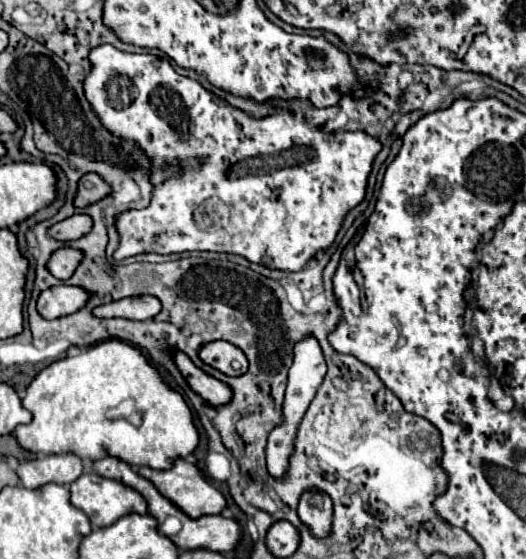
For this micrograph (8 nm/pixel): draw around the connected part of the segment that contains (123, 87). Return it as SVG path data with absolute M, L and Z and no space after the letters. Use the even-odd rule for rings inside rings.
M99 45L95 47L91 53L89 53L89 59L93 63L93 69L91 73L87 75L85 79L85 97L87 101L93 105L95 113L99 115L101 123L115 135L123 137L123 139L133 139L137 141L143 151L147 151L151 157L153 157L153 173L151 173L151 181L155 185L155 191L153 191L153 199L151 199L151 205L147 209L139 209L139 211L125 211L117 217L117 231L119 231L119 237L121 237L121 243L119 243L119 249L115 251L115 259L125 259L125 257L133 257L133 255L139 255L139 253L183 253L183 251L219 251L219 253L235 253L235 255L241 255L253 263L265 263L273 269L281 269L281 271L299 271L305 267L305 263L319 251L319 249L327 249L335 237L337 237L337 231L341 229L341 223L345 219L345 215L357 207L363 199L365 199L365 189L367 189L367 177L371 173L371 163L373 159L377 157L377 153L381 151L381 143L375 139L375 137L369 137L367 133L363 131L343 131L343 133L323 133L321 129L317 127L309 127L303 119L295 119L291 113L285 113L285 111L275 111L273 115L269 117L263 117L263 119L255 119L243 111L237 111L233 107L229 107L227 103L223 103L217 95L205 91L197 81L193 79L187 79L187 77L181 77L173 71L171 63L167 59L159 59L151 53L125 53L125 51L119 51L115 49L113 45ZM111 81L117 81L117 107L111 103L109 99L109 87ZM167 159L181 159L183 161L183 175L179 179L169 179L169 175L165 173L165 161ZM211 197L217 197L221 199L223 205L227 205L227 211L229 211L229 217L227 221L213 221L213 223L201 223L201 221L195 221L195 211L197 207L201 207L207 199Z

